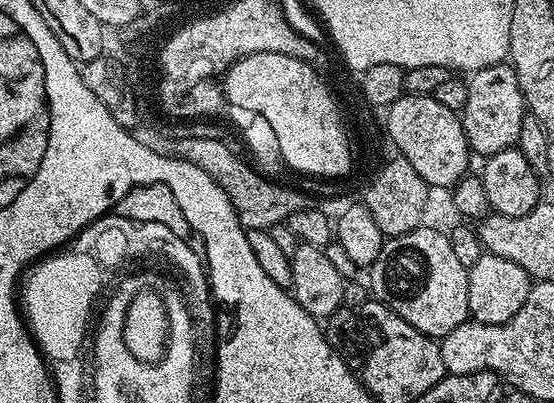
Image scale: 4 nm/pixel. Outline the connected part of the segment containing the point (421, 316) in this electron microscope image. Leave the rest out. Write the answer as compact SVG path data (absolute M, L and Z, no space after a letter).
M427 227L384 239L381 254L377 254L377 262L369 269L370 295L405 318L409 326L421 330L421 334L441 338L469 318L467 269L457 262L450 235Z

